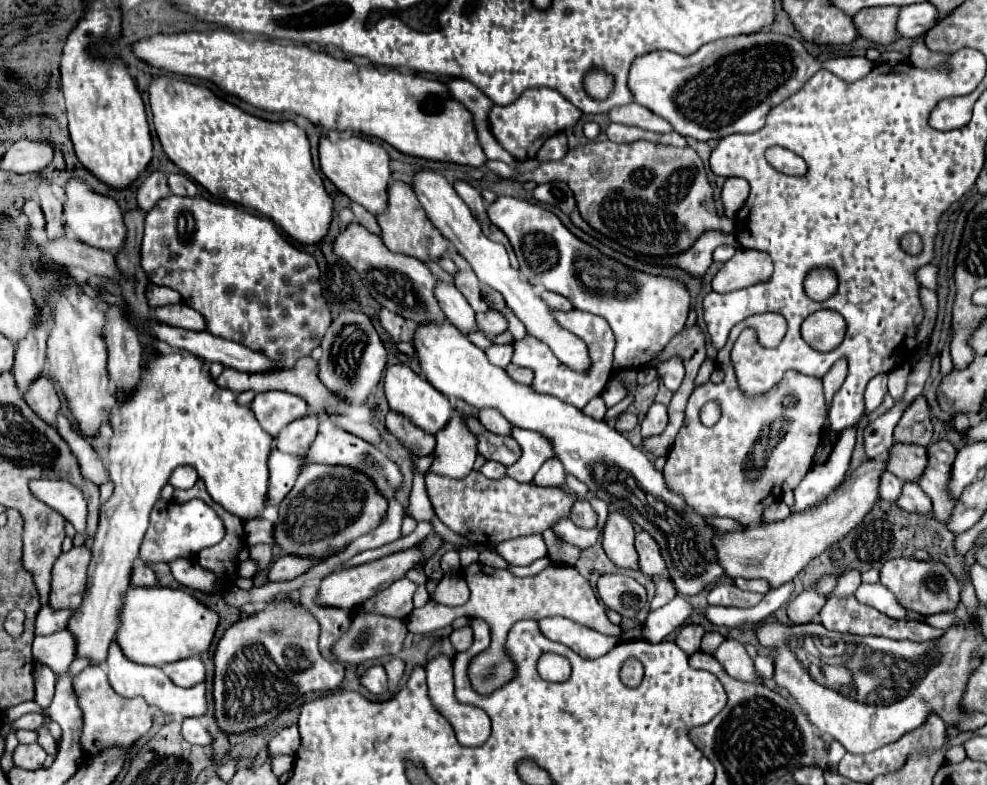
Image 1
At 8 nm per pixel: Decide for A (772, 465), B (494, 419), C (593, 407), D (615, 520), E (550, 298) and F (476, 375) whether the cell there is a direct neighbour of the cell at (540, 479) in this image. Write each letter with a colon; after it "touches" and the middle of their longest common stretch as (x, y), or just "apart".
A: apart
B: apart
C: apart
D: apart
E: apart
F: touches (561, 463)

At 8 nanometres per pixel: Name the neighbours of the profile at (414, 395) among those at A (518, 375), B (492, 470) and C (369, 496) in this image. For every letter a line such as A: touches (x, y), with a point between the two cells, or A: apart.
A: apart
B: apart
C: apart

